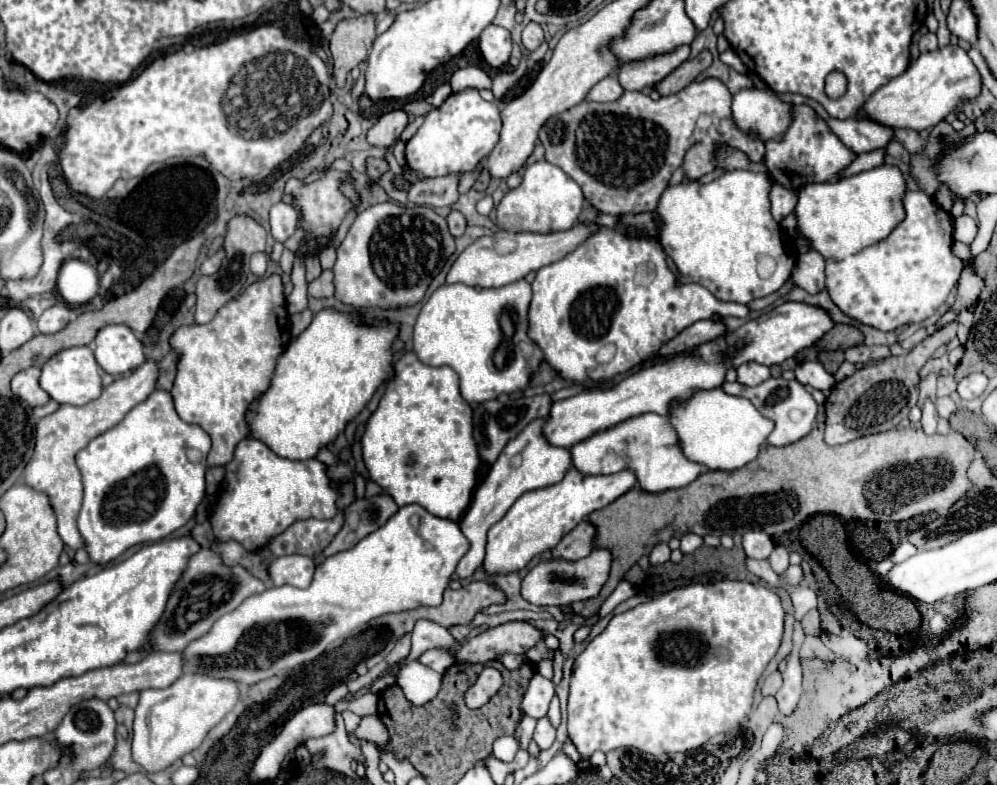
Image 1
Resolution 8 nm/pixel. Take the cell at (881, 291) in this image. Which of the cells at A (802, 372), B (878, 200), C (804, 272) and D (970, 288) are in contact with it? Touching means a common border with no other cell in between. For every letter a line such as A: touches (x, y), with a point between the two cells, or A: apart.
A: apart
B: touches (879, 240)
C: touches (825, 274)
D: touches (959, 275)

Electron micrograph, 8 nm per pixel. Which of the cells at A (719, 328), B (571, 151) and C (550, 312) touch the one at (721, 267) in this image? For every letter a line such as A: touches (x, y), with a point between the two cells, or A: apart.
A: apart
B: touches (659, 198)
C: touches (709, 291)

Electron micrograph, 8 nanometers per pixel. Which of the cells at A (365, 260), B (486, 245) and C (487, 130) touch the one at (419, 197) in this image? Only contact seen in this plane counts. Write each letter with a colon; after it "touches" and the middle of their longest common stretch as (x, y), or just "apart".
A: touches (422, 205)
B: apart
C: touches (439, 176)

